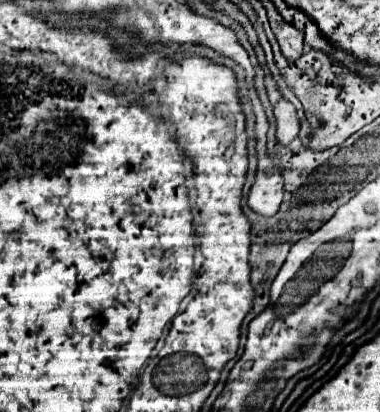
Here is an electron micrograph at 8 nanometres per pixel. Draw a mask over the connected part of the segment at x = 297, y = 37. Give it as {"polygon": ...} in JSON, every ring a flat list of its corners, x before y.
{"polygon":[[269,1,269,7,265,7,269,13,269,21,271,21,271,29,281,45,281,51,287,59,297,59,303,53,303,31,295,29,291,23,287,23,279,11,275,9,273,1]]}

